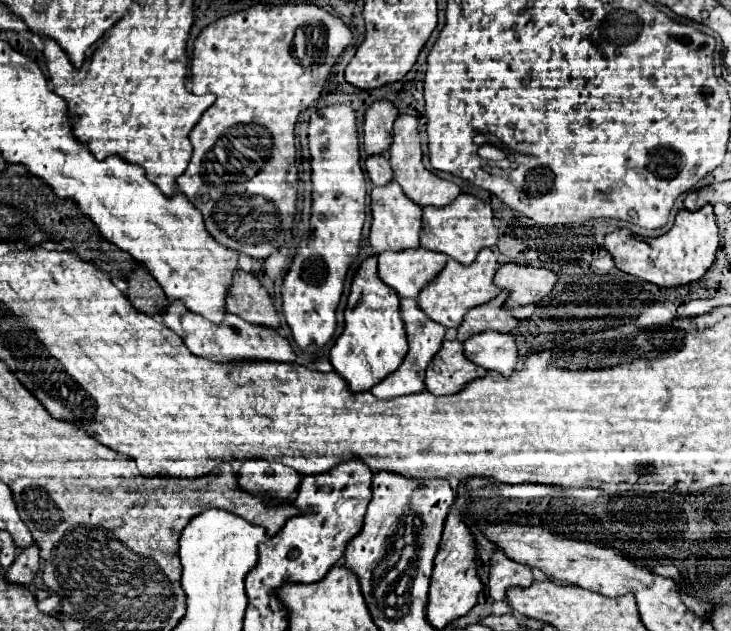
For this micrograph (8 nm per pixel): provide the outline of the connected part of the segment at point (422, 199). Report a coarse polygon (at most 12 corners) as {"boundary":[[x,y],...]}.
{"boundary":[[394,121],[390,165],[418,205],[444,207],[460,189],[422,163],[418,121]]}

